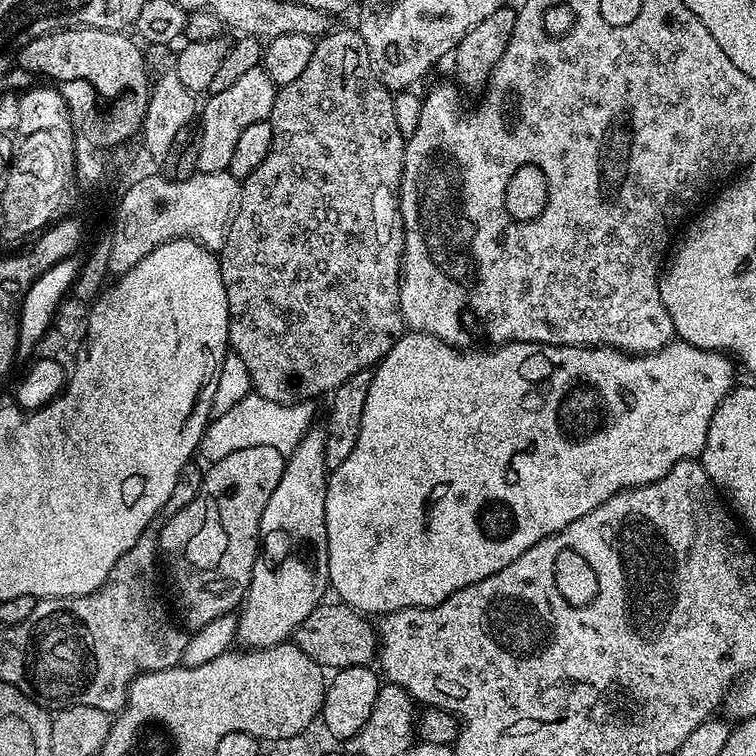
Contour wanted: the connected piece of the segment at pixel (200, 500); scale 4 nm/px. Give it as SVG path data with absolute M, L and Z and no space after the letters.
M251 446L226 455L204 472L204 481L194 502L171 513L167 517L169 520L158 528L158 556L163 567L164 564L168 567L168 576L176 591L176 604L189 629L206 626L214 622L214 618L235 613L243 605L256 565L257 556L252 553L252 544L260 546L262 510L266 510L266 502L270 502L270 494L274 494L282 478L285 459L286 456L274 446Z

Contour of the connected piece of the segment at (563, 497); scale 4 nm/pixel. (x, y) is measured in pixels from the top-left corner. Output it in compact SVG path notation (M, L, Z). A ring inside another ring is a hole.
M409 331L375 365L362 426L358 430L358 442L354 450L350 450L350 458L346 458L342 466L329 471L326 486L328 582L331 591L337 592L343 603L361 614L387 614L403 608L438 606L450 598L450 594L474 582L482 582L482 578L502 570L502 566L510 566L510 562L526 554L526 550L570 526L570 522L590 514L590 510L616 492L640 488L662 478L678 462L699 457L706 446L706 434L716 408L737 383L737 365L731 355L714 349L695 348L679 338L656 352L632 355L607 346L531 344L517 340L485 348L488 348L485 352L468 352L472 350L447 344L429 332Z

